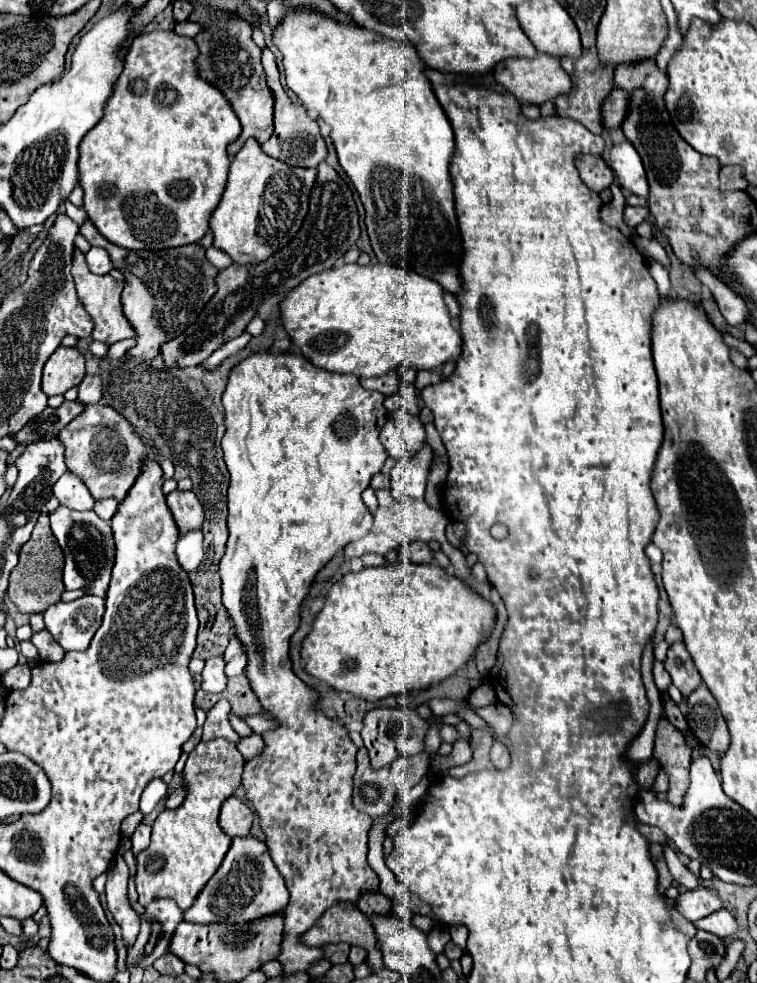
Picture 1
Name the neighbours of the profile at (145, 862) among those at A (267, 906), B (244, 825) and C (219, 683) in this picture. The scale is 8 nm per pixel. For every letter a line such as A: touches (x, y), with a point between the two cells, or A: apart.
A: touches (211, 876)
B: touches (219, 815)
C: apart

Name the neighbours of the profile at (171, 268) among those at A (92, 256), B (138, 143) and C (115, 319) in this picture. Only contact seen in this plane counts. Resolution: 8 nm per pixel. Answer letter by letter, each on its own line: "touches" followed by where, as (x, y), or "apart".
A: touches (106, 251)
B: touches (135, 249)
C: touches (125, 314)

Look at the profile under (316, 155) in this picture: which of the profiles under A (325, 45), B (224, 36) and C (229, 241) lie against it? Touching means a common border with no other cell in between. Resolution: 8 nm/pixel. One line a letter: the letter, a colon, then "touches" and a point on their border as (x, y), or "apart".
A: touches (306, 109)
B: touches (272, 95)
C: touches (283, 161)

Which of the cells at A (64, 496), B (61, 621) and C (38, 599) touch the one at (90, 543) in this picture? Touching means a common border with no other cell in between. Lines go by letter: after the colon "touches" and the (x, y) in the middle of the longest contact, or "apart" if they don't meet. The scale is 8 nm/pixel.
A: touches (74, 508)
B: touches (95, 595)
C: touches (52, 532)

